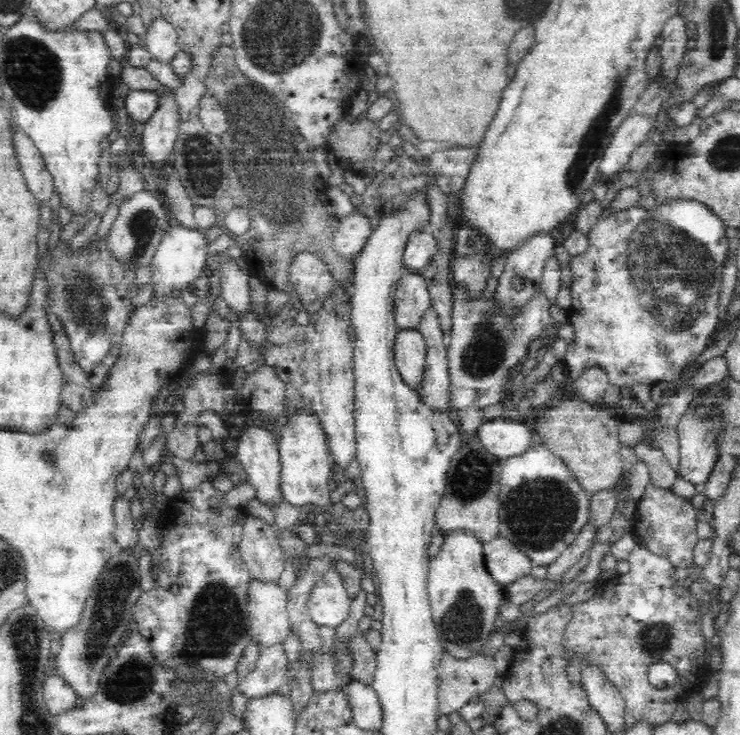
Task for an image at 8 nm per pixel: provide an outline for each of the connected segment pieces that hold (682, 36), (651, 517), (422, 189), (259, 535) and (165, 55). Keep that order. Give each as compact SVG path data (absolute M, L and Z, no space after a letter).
M673 15L669 22L664 24L661 30L662 45L658 48L662 57L664 73L668 77L677 76L678 64L681 62L684 52L686 52L686 27L685 19L680 15Z
M648 486L644 496L636 502L630 531L633 532L637 544L646 545L656 554L666 556L675 567L692 570L695 566L693 548L698 540L697 521L689 498L676 498L669 490L651 490L651 486Z
M434 150L430 156L422 158L392 156L384 170L375 175L372 184L366 186L362 192L362 202L355 207L356 215L368 221L371 232L374 232L382 220L402 215L415 200L416 197L424 198L424 207L429 208L431 213L431 189L435 188L444 199L457 197L468 174L468 166L474 158L474 151L464 150Z
M248 515L243 524L243 532L240 537L239 547L245 566L250 571L253 580L264 583L272 583L279 579L283 570L283 558L275 535L275 525L270 525L260 516Z
M160 13L146 27L143 39L152 58L169 63L179 51L174 25Z

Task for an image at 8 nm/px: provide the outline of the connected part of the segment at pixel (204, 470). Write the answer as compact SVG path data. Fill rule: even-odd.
M168 452L161 457L164 463L172 463L177 470L177 475L184 488L194 488L200 484L204 478L215 477L219 472L219 462L210 461L209 463L194 463L191 459L176 457Z

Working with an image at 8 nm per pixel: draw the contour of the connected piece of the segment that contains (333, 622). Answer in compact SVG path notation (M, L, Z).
M328 570L309 596L312 621L320 628L337 628L349 616L350 597L338 577Z

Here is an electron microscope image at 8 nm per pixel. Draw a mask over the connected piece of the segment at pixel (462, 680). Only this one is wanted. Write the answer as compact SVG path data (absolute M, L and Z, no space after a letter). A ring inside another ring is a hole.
M444 652L438 676L440 709L447 715L459 709L476 692L487 692L496 683L495 661L492 656L476 659L454 659Z

